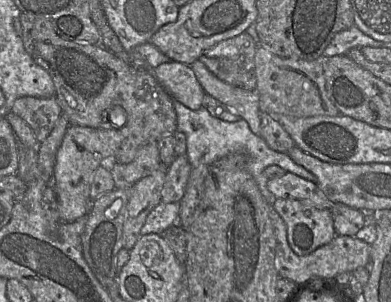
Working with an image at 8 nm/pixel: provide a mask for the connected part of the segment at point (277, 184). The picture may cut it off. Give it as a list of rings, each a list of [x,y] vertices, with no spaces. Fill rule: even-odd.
[[[288,172],[268,179],[267,189],[276,198],[301,200],[319,209],[331,209],[334,204],[316,183]]]

